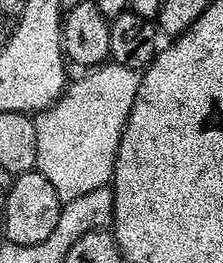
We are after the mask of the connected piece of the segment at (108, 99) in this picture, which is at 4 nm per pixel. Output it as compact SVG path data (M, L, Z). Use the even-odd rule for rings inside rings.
M103 62L82 75L86 76L75 84L67 83L57 102L34 116L37 171L52 182L64 202L83 196L88 190L105 188L113 181L122 131L142 81L136 70L113 62Z

